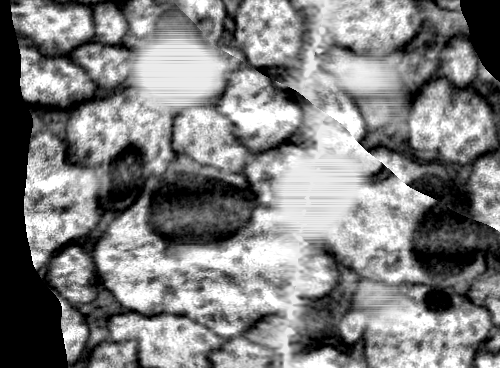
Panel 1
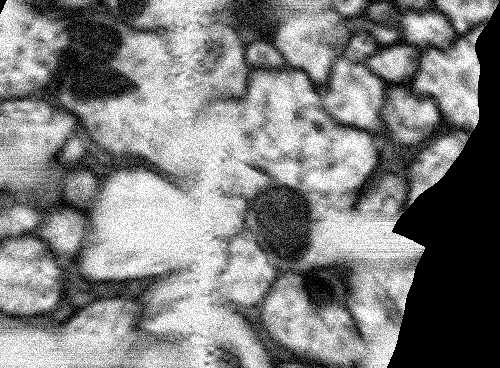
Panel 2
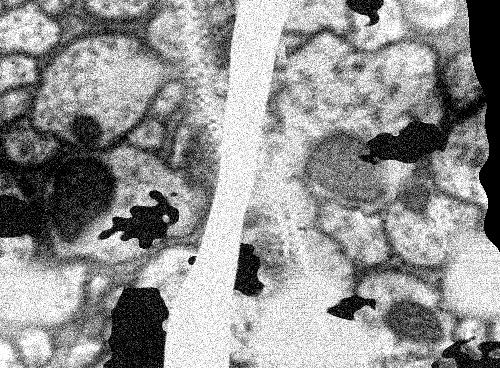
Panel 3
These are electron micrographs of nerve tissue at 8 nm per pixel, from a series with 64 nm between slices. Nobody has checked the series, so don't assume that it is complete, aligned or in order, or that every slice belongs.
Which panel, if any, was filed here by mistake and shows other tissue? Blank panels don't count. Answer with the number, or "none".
none

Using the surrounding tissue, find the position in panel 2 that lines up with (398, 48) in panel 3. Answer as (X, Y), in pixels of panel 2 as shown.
(358, 135)

